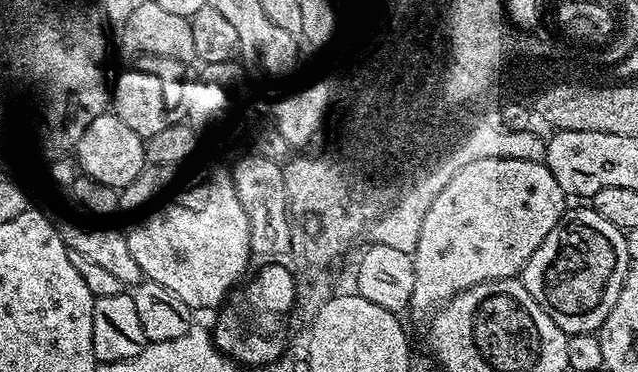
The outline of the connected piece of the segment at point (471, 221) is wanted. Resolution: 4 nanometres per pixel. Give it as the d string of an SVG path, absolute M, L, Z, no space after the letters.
M489 158L488 160L472 160L467 166L462 167L454 175L454 179L450 181L441 190L433 195L429 209L426 210L426 216L422 221L420 232L420 240L418 241L418 249L414 251L412 257L414 259L414 271L416 272L416 288L412 292L412 300L409 309L415 310L418 314L429 315L438 309L439 306L445 306L450 299L455 298L462 290L472 288L481 282L495 282L501 278L512 278L521 275L522 269L526 266L526 261L536 252L536 248L540 248L540 244L544 244L544 238L548 236L548 232L552 232L552 228L556 228L556 224L562 220L562 215L567 213L568 195L560 188L560 184L556 184L556 176L552 176L552 172L547 168L545 161L533 162L532 160L520 160L519 158Z

